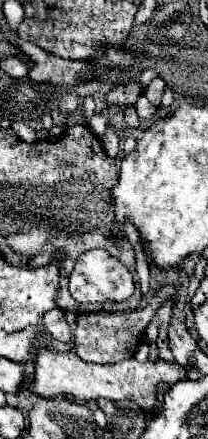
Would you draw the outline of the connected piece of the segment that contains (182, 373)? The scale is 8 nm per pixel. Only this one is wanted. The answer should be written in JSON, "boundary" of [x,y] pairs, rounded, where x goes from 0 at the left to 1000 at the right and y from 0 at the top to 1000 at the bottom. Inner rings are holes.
{"boundary":[[[188,795],[168,818],[168,863],[159,891],[197,904],[274,904],[274,900],[341,900],[380,913],[649,913],[688,936],[736,936],[755,927],[755,877],[803,872],[841,877],[851,868],[899,863],[899,841],[861,827],[813,822],[697,822],[668,827],[659,818],[611,818],[543,831],[447,831],[409,827],[351,800],[264,800],[264,795]]]}

